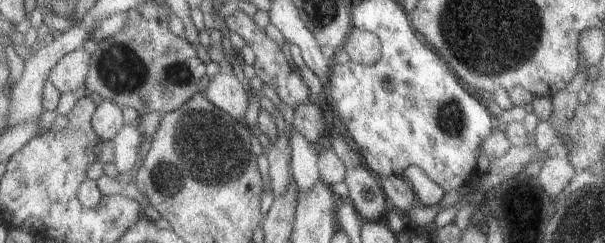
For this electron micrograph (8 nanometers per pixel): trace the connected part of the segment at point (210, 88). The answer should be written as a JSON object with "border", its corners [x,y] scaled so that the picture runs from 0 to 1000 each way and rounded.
{"border":[[[357,300],[347,329],[337,391],[369,461],[402,494],[412,444],[412,387],[402,337],[385,300]]]}

